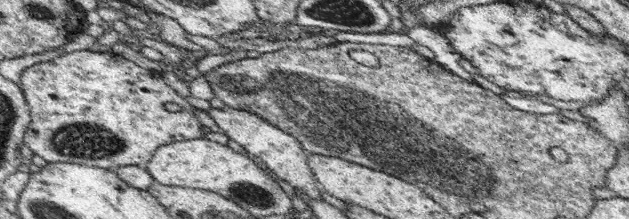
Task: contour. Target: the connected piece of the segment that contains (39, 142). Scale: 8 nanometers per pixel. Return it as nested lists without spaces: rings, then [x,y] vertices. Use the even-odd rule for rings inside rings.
[[[73,51],[31,65],[21,73],[20,87],[31,118],[24,143],[48,163],[73,163],[109,170],[123,165],[145,167],[158,147],[204,137],[191,104],[165,84],[160,73],[140,67],[113,51]]]

